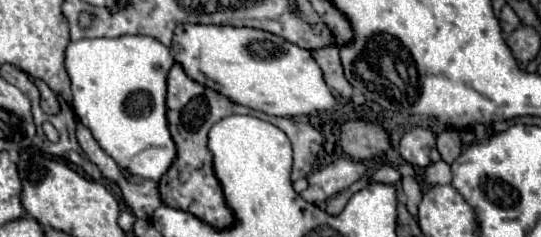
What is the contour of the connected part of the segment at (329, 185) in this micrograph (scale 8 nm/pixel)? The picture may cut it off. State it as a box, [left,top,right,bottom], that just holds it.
[301,158,365,204]

